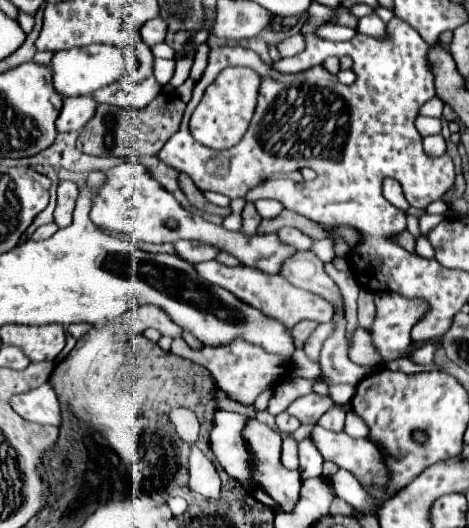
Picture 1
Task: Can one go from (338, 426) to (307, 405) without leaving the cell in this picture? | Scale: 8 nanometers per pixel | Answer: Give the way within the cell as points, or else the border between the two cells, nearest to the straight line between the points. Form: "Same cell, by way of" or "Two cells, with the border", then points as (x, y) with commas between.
Two cells, with the border (318, 425), (320, 418), (329, 409), (331, 409), (332, 406), (336, 405)

